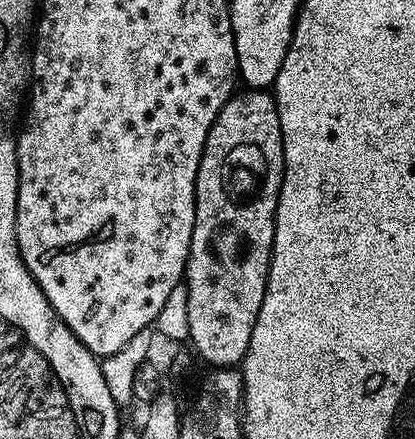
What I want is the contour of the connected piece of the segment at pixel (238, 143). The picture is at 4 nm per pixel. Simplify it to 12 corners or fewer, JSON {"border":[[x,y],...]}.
{"border":[[239,90],[205,138],[189,344],[242,363],[283,181],[275,97]]}

